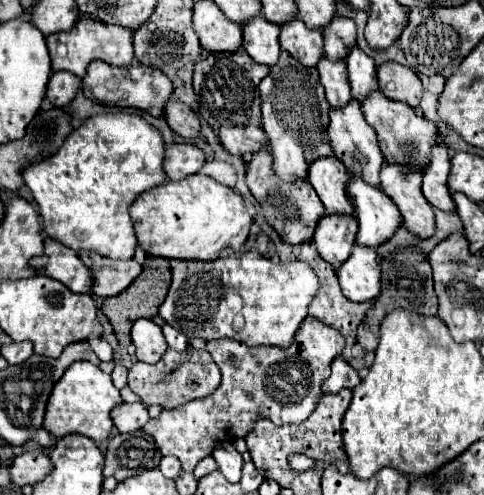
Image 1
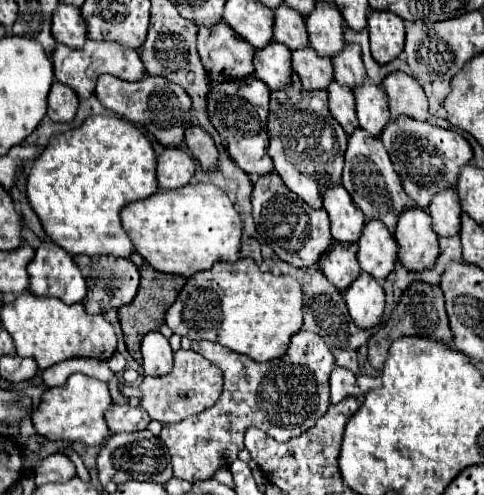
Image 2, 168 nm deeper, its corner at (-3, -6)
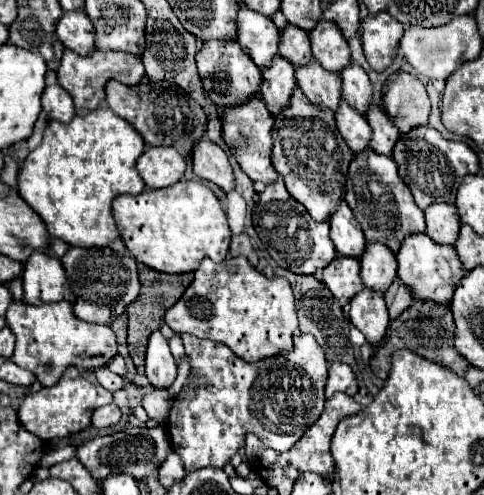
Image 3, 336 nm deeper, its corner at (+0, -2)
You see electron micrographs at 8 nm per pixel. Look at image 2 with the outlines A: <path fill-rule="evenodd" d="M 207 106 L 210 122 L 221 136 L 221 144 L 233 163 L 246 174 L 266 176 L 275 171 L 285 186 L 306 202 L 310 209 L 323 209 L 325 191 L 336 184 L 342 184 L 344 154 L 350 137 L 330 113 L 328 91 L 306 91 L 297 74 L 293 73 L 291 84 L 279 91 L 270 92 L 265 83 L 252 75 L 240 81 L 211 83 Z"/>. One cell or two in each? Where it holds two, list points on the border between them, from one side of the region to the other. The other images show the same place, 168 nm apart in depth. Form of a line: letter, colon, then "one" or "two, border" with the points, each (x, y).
A: two, border (270, 92), (266, 122), (266, 132), (269, 140), (267, 152), (274, 170)

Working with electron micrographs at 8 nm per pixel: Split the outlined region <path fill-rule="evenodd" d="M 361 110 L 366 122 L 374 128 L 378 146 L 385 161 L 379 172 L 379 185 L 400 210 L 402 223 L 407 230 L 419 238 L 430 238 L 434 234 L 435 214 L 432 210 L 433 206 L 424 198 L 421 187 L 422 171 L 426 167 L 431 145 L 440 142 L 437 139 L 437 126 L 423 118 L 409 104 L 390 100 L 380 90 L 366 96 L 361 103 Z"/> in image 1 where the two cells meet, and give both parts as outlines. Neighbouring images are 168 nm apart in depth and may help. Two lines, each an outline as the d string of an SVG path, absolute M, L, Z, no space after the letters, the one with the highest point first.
M380 90L371 92L361 103L364 119L374 128L378 146L385 163L405 164L407 168L423 171L431 145L439 143L437 126L423 118L409 104L390 100Z
M384 163L379 177L379 185L400 210L402 223L407 230L419 238L433 236L435 214L421 189L423 173L409 169L405 164Z

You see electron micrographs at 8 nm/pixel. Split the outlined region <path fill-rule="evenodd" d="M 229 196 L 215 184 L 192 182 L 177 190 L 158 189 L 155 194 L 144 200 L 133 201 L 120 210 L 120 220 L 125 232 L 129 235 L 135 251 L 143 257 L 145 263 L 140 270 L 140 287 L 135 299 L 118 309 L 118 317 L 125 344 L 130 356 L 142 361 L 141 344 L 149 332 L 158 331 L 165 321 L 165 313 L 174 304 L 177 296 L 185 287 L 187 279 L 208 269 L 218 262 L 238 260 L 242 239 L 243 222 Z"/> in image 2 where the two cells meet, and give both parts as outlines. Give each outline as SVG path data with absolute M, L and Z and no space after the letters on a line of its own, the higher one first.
M192 182L177 190L158 189L144 200L133 201L120 210L120 220L135 251L158 272L191 276L218 262L238 260L243 222L229 196L215 184Z
M144 263L140 270L140 287L135 299L126 306L118 309L118 317L122 328L125 344L130 356L139 362L142 361L141 344L143 337L149 332L158 331L165 321L165 313L174 304L177 296L185 287L188 278L184 276L164 274L158 272L150 264Z

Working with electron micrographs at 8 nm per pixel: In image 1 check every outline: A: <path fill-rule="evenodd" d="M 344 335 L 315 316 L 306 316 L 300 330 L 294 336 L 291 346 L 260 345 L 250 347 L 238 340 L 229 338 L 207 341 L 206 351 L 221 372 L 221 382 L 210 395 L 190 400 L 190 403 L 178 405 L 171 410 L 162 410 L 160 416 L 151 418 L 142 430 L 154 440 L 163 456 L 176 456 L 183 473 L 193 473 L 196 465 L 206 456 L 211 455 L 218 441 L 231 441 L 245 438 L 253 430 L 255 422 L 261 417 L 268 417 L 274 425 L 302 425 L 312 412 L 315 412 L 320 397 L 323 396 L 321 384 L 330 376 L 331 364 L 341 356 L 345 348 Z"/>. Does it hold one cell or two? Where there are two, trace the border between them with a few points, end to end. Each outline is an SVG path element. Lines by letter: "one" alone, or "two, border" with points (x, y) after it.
A: one

